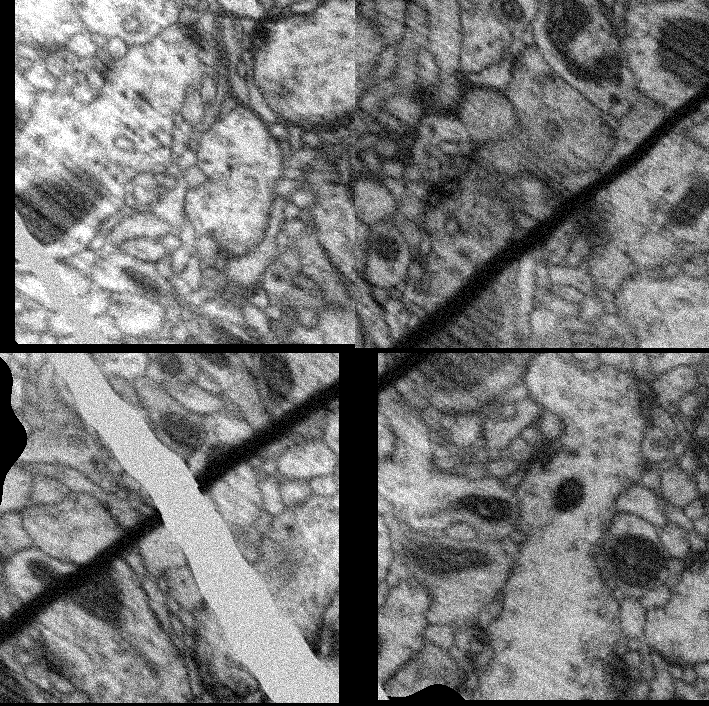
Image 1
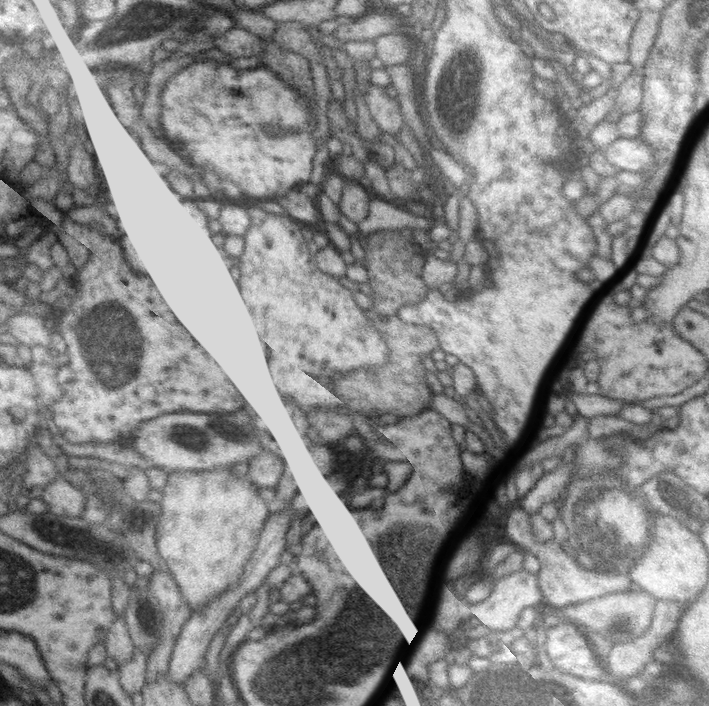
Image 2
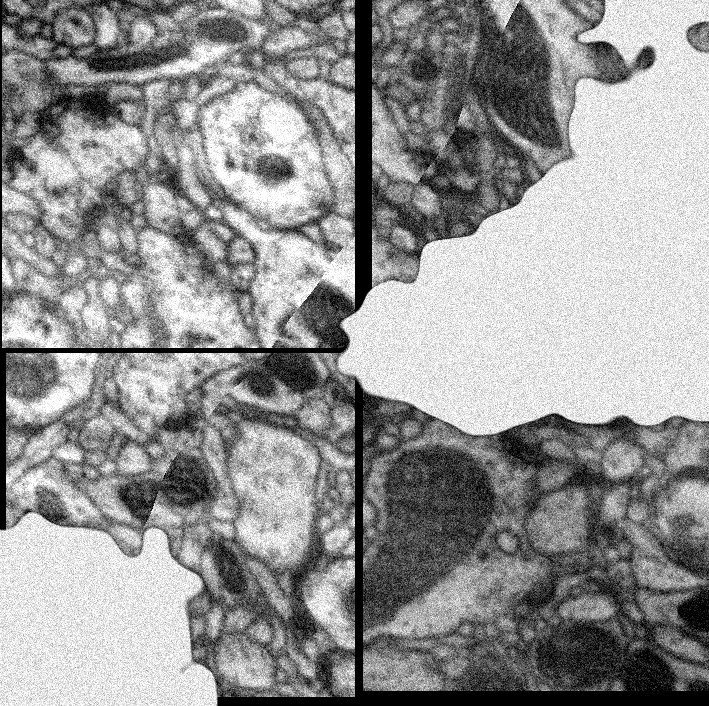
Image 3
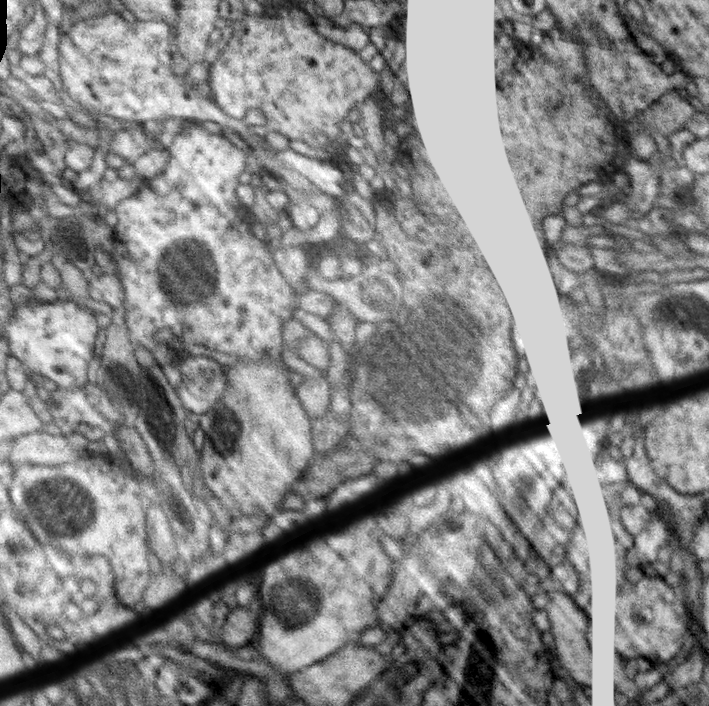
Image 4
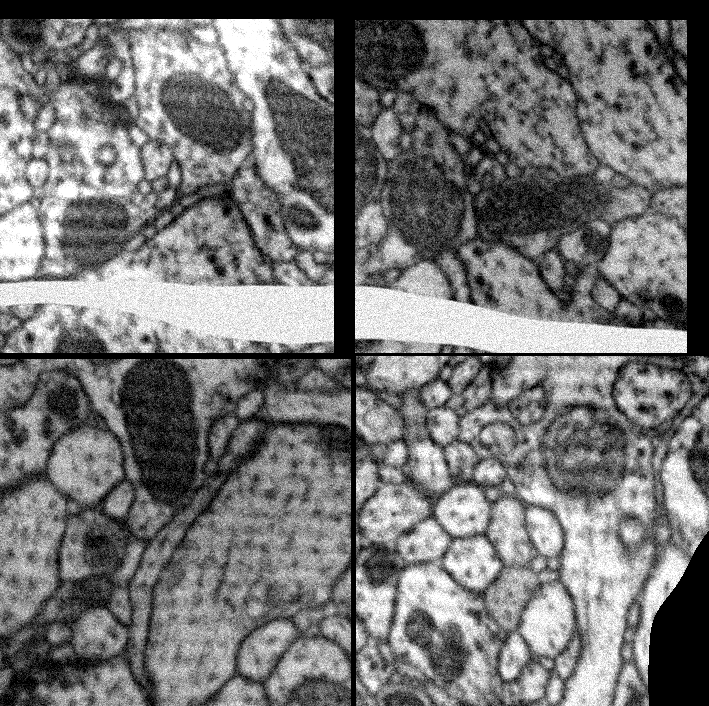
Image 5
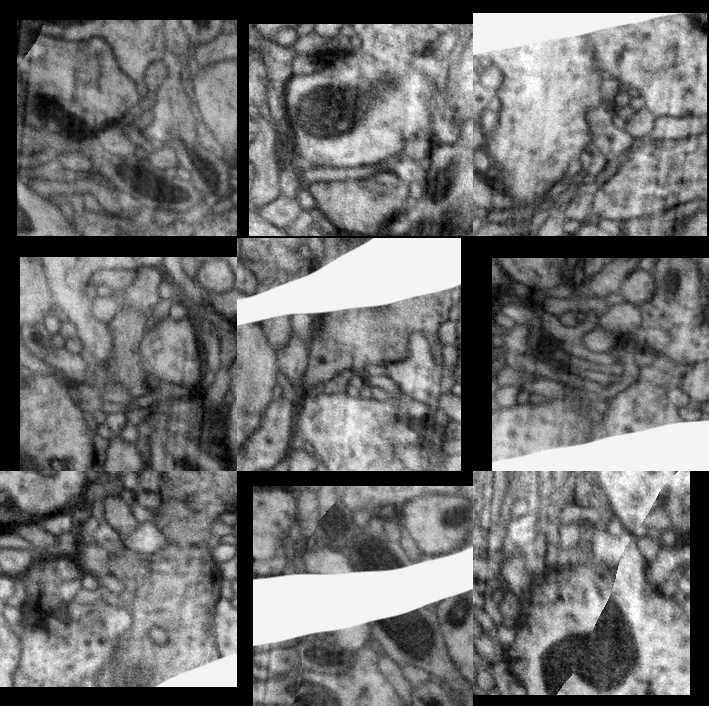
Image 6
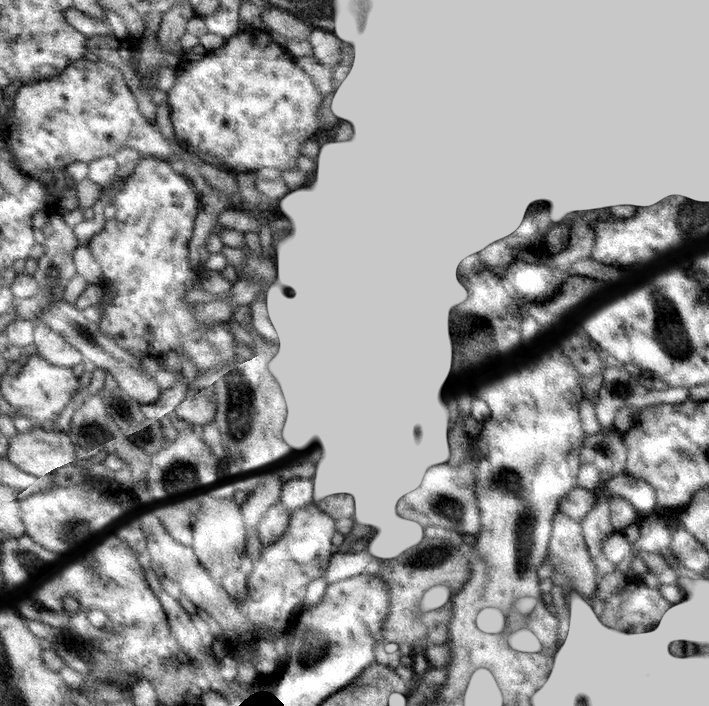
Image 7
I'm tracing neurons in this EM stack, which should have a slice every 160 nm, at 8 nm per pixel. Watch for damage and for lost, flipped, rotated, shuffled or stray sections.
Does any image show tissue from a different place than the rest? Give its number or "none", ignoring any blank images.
5

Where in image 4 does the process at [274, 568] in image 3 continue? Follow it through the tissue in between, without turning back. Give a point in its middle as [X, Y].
[255, 439]

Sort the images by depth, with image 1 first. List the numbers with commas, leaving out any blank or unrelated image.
1, 7, 4, 6, 2, 3

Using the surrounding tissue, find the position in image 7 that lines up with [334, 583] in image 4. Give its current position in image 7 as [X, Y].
[358, 610]

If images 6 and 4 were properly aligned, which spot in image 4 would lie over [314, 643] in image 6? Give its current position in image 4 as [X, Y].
[89, 442]

